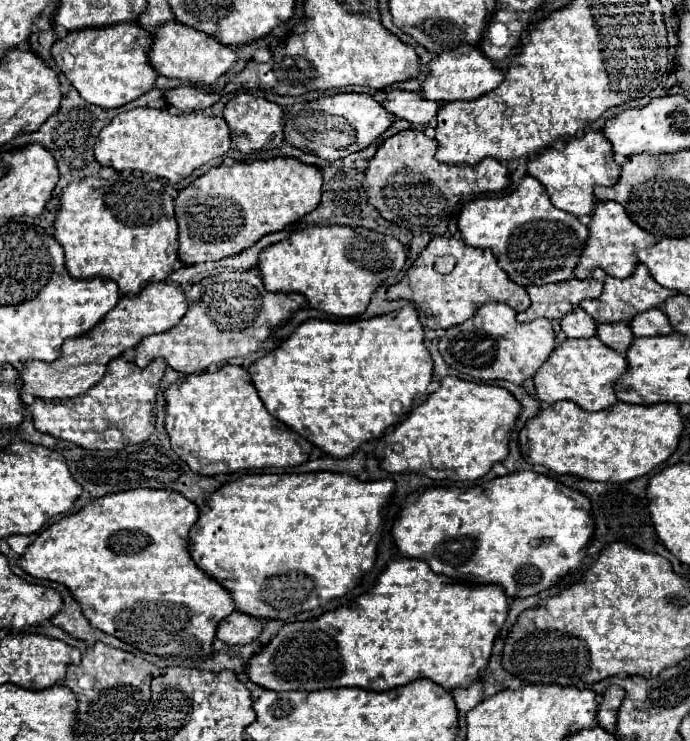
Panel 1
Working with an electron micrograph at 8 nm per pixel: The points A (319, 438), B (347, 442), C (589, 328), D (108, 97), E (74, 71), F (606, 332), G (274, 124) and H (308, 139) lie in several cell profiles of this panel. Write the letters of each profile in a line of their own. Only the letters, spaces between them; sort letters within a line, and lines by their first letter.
A B
C
D E
F
G
H

